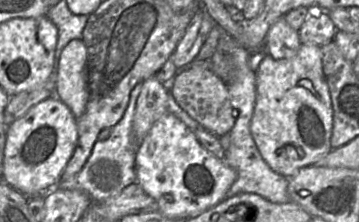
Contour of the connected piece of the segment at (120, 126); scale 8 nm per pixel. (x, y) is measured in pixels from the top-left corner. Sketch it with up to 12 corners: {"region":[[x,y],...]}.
{"region":[[143,82],[83,168],[58,187],[93,202],[136,183],[132,123]]}

